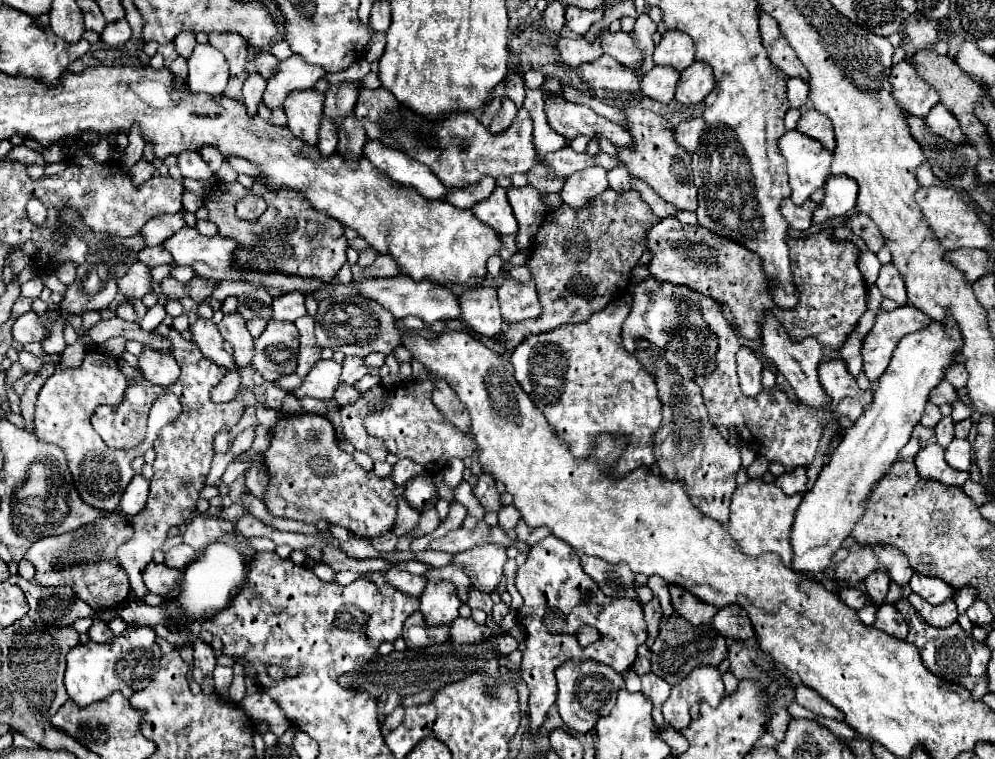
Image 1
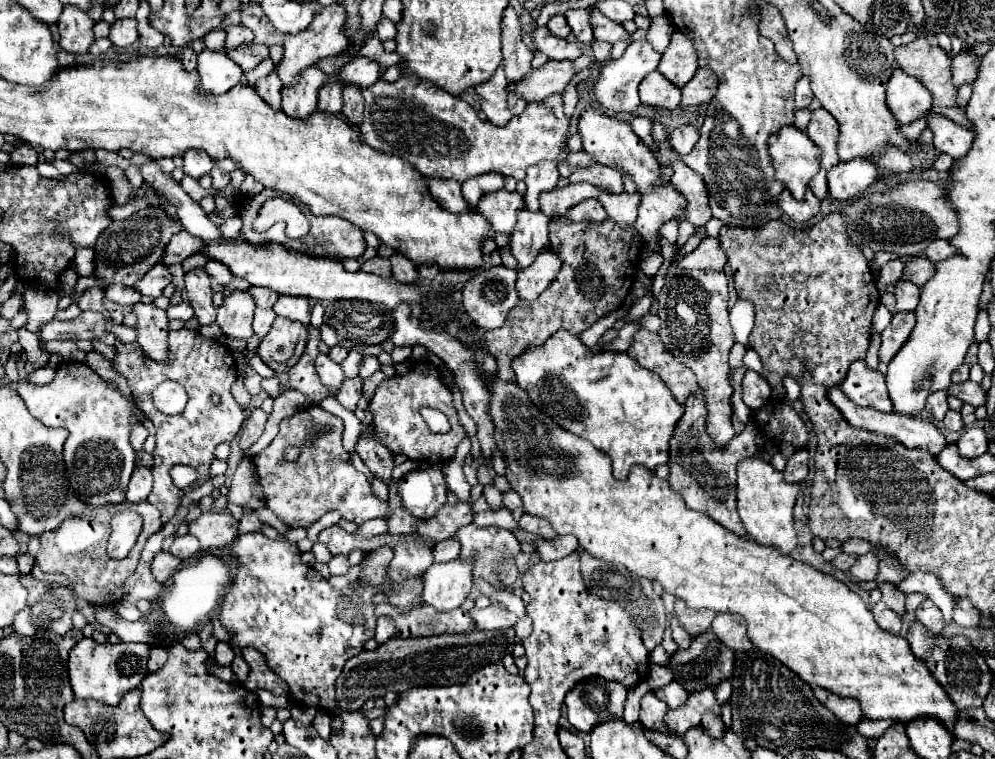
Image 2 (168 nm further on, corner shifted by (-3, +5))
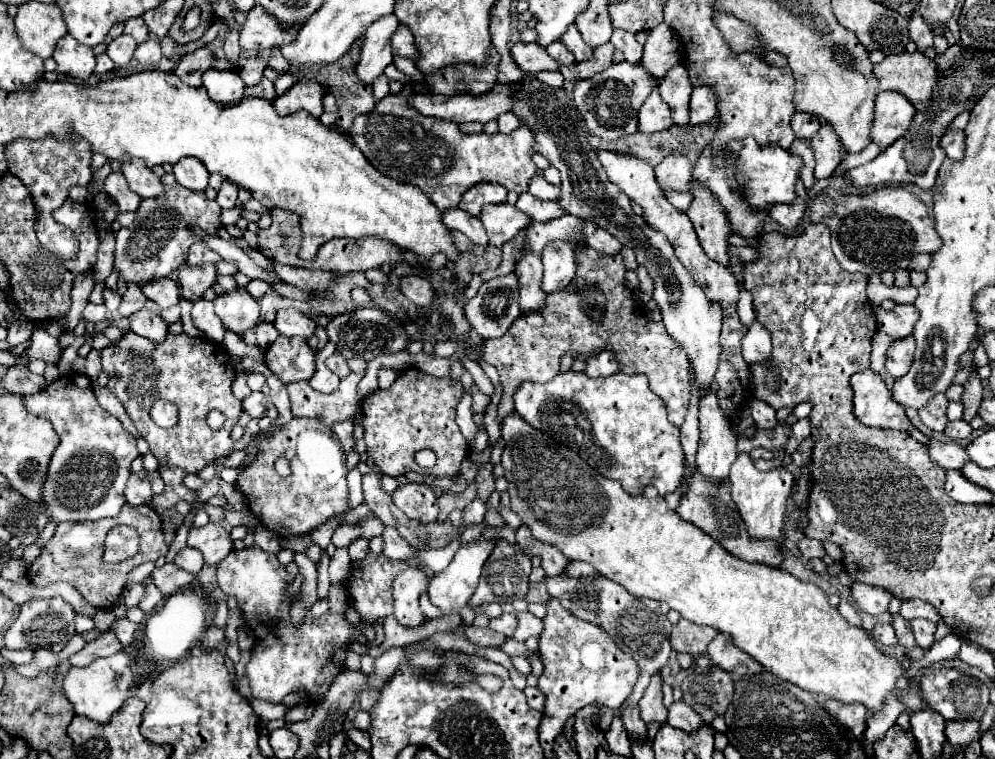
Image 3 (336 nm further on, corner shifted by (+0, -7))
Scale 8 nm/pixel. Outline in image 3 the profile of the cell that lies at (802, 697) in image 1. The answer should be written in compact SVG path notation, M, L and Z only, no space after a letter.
M827 700L823 708L841 724L845 726L855 738L863 736L865 722L867 722L867 708L863 704L841 704L837 700Z

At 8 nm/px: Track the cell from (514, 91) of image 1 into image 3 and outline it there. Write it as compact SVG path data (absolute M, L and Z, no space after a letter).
M507 112L507 114L499 116L497 124L499 124L499 132L501 132L501 134L511 134L513 130L517 130L517 128L521 126L521 120L519 120L515 114Z

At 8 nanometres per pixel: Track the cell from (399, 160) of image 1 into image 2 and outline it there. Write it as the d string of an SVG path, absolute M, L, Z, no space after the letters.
M426 180L430 184L430 192L434 196L434 200L438 200L438 204L442 204L442 208L460 214L460 212L472 212L476 210L474 206L470 206L462 192L460 192L460 184L454 184L454 180Z

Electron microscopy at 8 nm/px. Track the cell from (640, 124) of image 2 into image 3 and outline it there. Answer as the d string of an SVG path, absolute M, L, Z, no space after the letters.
M667 191L665 196L667 200L681 212L686 212L693 199L693 195L690 192L679 193L675 191Z

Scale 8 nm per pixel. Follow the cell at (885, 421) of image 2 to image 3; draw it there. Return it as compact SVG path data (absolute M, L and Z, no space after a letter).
M931 440L927 444L927 450L929 450L929 456L931 456L931 462L941 466L943 470L957 470L969 460L969 456L965 454L965 448L961 448L955 442Z

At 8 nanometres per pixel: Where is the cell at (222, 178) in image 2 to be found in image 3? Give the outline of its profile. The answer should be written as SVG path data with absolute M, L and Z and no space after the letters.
M223 182L223 186L221 186L221 190L219 190L219 194L217 194L217 204L221 206L221 208L233 208L235 206L235 202L237 202L237 186L235 184L231 184L231 182Z

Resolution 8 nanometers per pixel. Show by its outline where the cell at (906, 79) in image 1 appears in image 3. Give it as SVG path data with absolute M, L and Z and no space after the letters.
M879 92L875 102L873 142L887 148L899 140L915 116L913 104L901 92Z

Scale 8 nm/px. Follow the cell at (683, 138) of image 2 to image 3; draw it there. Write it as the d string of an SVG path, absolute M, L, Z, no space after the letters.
M671 152L657 168L655 168L655 176L659 186L671 188L671 190L687 190L689 182L691 182L691 162L685 154L681 152Z

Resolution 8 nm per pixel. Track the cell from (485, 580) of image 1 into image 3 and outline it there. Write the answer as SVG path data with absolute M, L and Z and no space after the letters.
M497 540L495 548L489 556L491 562L491 580L489 582L479 582L475 594L469 600L469 606L475 604L489 604L489 602L497 602L497 604L511 604L517 598L525 598L527 594L527 586L529 586L529 572L531 572L531 562L527 554L517 552L507 540Z

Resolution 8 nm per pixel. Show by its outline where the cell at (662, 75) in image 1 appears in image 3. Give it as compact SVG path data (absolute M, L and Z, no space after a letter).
M655 88L639 108L639 130L651 134L651 132L667 130L671 126L673 126L671 110L667 108L667 104L663 104L663 98Z

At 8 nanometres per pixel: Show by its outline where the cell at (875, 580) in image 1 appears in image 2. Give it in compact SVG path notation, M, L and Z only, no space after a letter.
M882 582L882 584L878 584L878 586L880 586L880 590L882 590L882 602L884 602L890 610L894 610L894 612L898 612L898 614L902 616L902 614L906 612L902 592L898 592L890 582Z

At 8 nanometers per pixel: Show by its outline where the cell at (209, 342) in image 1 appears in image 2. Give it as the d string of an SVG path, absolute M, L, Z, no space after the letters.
M194 268L184 274L186 282L186 298L196 310L196 318L202 326L212 324L216 320L216 308L212 306L212 288L210 276L204 268Z

